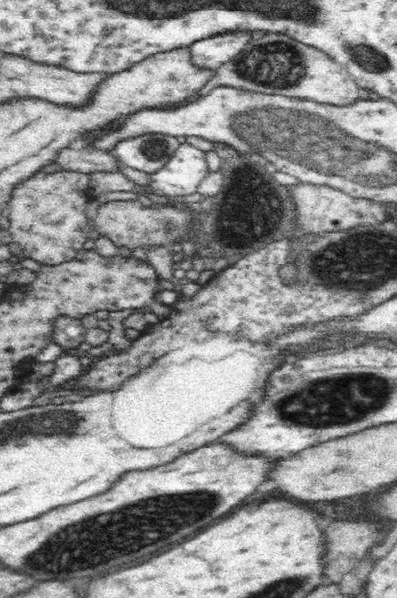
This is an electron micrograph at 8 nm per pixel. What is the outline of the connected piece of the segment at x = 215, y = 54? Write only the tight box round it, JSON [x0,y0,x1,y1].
[188,32,251,72]

